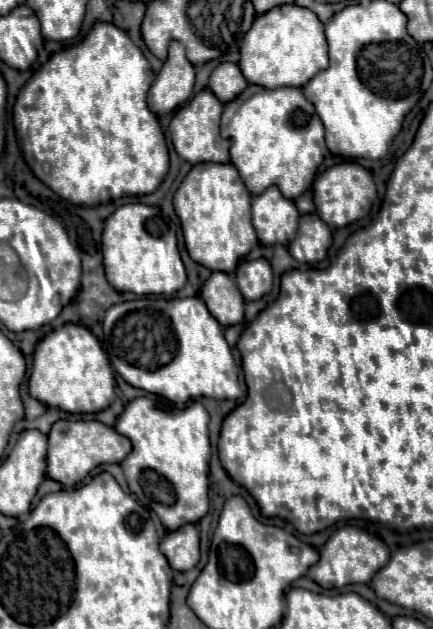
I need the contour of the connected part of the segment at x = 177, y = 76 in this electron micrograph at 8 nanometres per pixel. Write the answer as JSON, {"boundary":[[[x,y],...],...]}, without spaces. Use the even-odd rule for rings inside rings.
{"boundary":[[[179,41],[169,45],[169,57],[149,89],[149,109],[155,115],[167,115],[181,107],[193,95],[195,69],[185,57],[185,47]]]}

